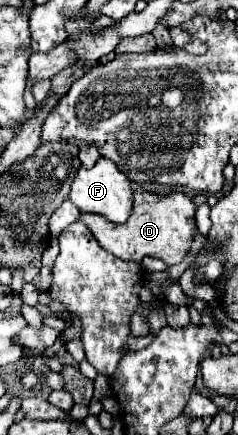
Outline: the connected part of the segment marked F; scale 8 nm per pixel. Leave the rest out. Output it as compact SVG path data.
M101 157L91 169L81 167L77 171L77 175L71 183L69 199L81 213L101 213L107 219L111 219L113 223L123 223L123 221L127 221L127 217L131 213L133 189L129 185L129 179L123 175L123 171L119 171L119 167L115 167L115 163Z

